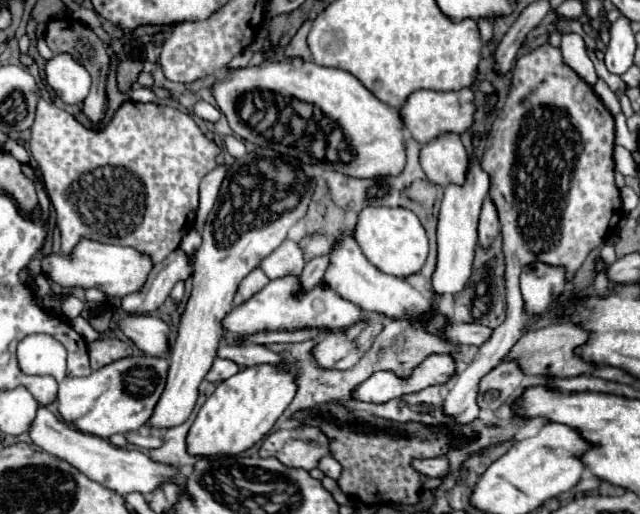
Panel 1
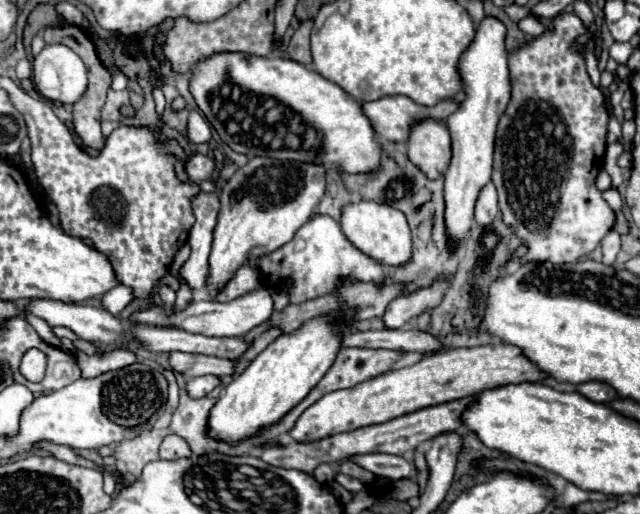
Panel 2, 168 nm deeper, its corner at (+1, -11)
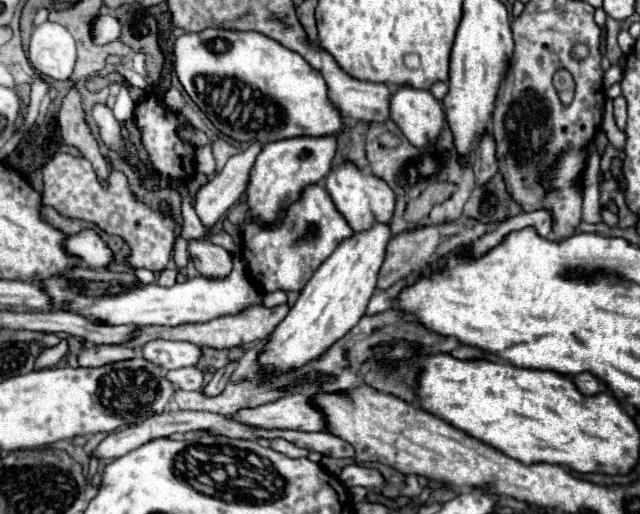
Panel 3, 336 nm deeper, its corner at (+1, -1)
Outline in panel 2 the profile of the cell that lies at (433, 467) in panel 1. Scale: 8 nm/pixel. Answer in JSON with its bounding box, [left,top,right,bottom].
[352,454,414,480]

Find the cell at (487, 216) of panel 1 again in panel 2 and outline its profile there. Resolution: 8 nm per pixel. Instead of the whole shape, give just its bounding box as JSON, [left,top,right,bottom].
[474,184,498,228]

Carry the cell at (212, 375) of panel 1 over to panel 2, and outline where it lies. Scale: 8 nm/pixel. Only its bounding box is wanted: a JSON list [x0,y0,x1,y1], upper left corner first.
[186,374,220,398]

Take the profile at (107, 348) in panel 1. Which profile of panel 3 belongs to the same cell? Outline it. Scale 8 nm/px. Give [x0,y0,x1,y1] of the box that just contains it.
[78,344,136,368]

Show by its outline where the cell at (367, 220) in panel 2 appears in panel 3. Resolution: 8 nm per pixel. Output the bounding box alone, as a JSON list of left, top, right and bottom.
[326,160,394,232]

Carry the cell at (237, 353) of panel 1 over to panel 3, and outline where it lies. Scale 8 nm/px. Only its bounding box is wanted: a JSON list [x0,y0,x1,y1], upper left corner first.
[142,340,202,372]

